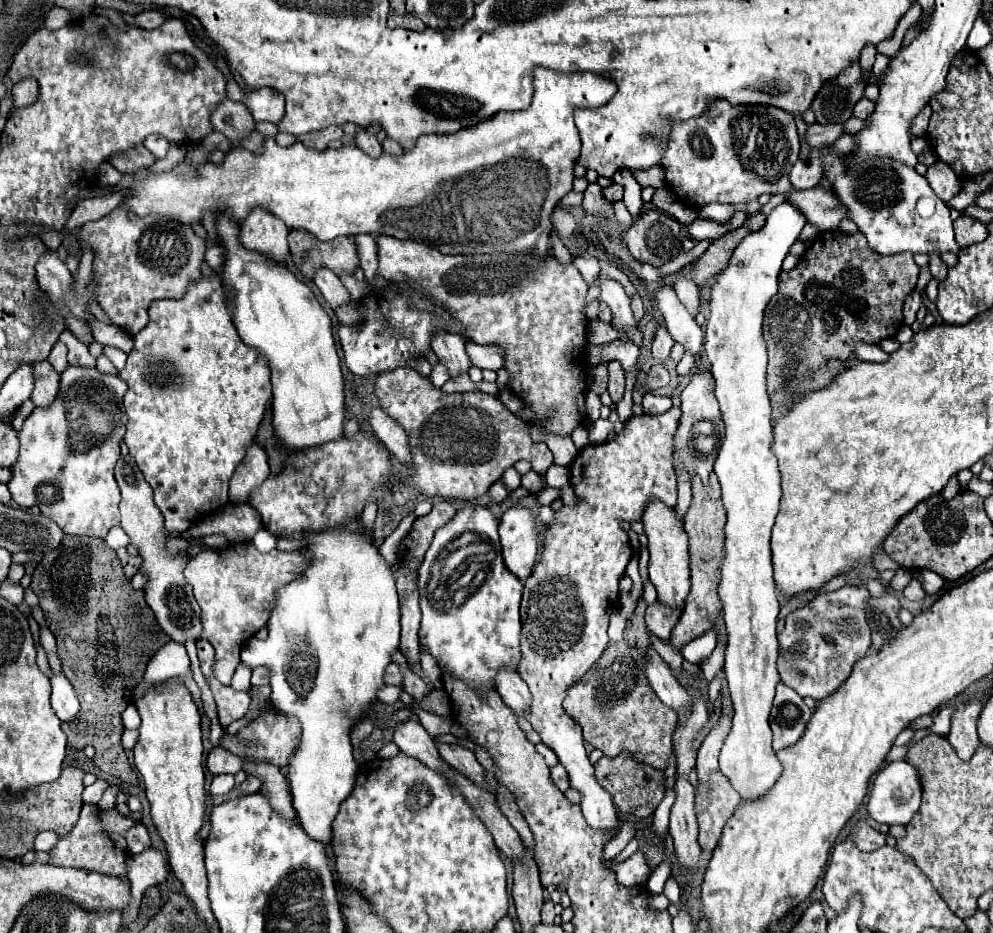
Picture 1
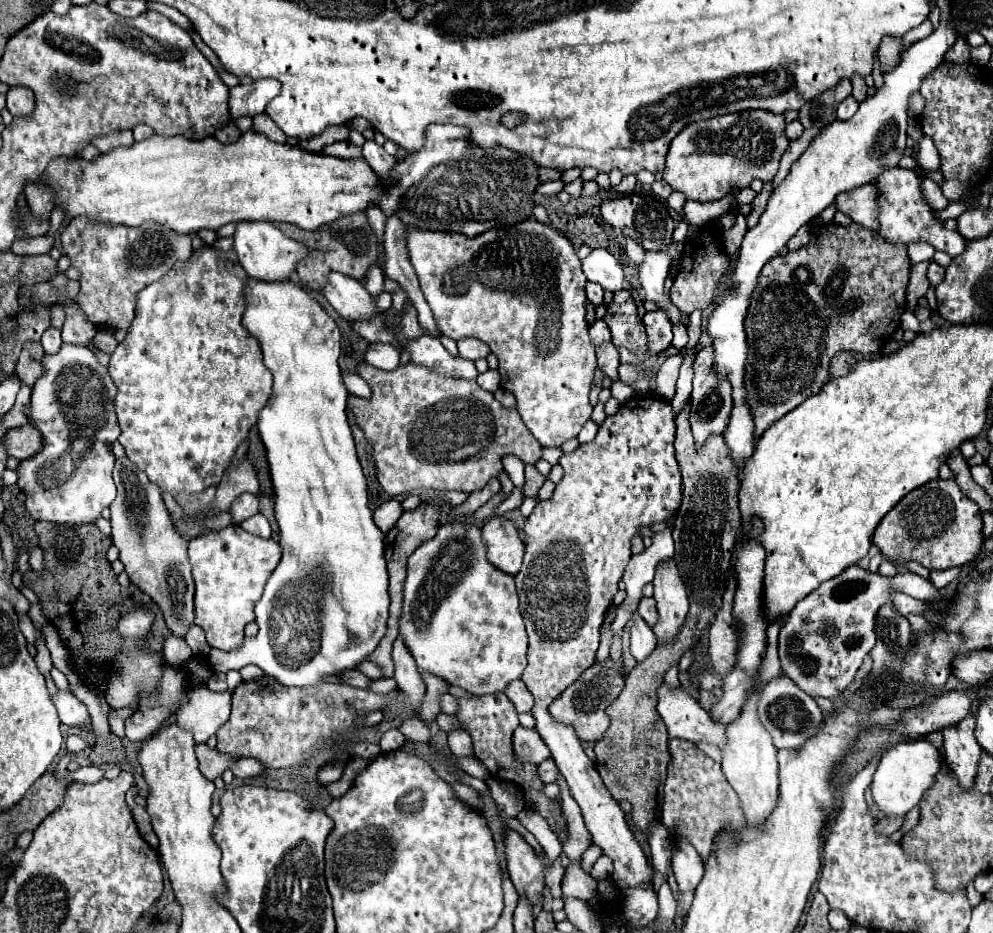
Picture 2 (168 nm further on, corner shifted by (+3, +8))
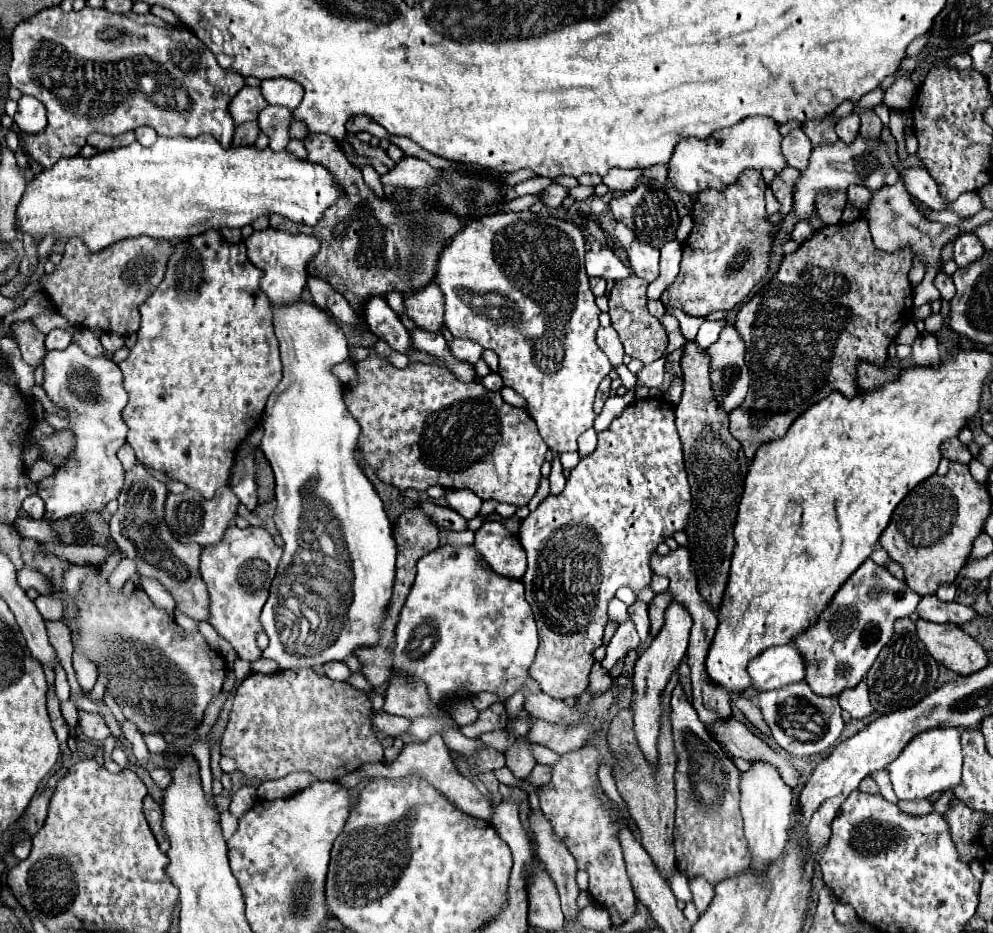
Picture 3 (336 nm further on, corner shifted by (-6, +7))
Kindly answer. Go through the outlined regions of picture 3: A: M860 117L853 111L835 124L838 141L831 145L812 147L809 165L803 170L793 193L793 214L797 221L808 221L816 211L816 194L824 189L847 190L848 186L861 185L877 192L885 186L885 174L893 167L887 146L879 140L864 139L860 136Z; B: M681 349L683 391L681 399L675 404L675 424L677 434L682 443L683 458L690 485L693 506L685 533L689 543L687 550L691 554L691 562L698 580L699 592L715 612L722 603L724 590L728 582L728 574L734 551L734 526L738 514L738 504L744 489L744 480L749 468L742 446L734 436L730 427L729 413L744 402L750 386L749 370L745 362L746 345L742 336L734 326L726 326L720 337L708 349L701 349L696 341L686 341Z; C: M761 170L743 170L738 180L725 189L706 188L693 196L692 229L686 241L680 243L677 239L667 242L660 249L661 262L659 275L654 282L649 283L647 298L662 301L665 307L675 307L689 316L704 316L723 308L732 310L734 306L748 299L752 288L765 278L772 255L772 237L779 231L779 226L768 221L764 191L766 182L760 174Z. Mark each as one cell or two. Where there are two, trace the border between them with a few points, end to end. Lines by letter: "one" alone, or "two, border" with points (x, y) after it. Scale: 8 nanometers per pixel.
A: two, border (857, 133), (850, 144), (839, 140)
B: two, border (706, 350), (709, 358), (709, 378), (711, 380), (713, 396), (728, 413)
C: two, border (683, 243), (679, 270), (675, 278), (661, 293), (660, 298)

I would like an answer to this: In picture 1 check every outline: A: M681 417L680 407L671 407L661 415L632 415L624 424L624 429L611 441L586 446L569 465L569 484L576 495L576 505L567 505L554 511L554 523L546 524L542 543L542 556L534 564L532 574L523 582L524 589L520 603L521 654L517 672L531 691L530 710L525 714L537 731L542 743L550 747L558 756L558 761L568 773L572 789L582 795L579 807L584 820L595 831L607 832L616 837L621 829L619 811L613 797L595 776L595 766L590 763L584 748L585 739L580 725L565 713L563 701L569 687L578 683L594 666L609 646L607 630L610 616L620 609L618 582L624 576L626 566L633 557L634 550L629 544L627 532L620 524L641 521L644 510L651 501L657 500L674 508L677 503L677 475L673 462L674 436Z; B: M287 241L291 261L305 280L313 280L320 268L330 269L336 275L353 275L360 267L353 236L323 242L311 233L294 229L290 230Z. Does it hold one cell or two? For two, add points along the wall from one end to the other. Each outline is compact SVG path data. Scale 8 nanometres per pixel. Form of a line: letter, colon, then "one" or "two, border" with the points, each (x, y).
A: one
B: one

